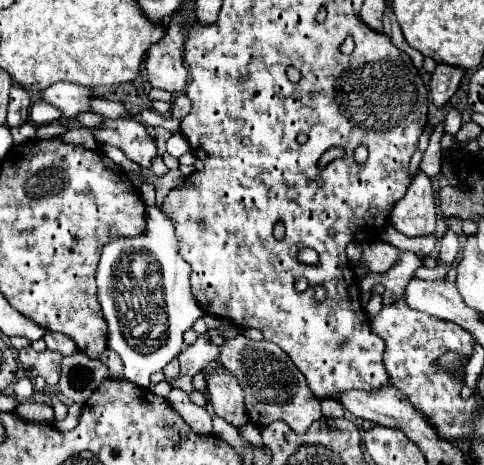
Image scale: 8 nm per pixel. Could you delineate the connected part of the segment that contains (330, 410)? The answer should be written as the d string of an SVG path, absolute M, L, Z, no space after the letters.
M322 398L322 414L326 418L344 418L344 408L338 400L332 400L332 398Z

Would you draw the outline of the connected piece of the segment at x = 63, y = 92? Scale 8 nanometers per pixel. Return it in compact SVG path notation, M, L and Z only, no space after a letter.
M56 82L50 88L42 90L42 100L56 106L66 118L74 118L78 112L90 110L92 96L94 96L92 88L76 86L68 82Z

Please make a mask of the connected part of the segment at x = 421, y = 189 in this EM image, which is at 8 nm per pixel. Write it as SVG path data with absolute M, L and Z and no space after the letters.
M418 170L402 200L392 210L392 226L406 236L436 232L436 192L430 178Z

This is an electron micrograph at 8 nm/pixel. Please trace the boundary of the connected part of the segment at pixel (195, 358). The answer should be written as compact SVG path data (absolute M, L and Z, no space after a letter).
M204 332L204 334L198 334L196 342L186 346L180 354L178 354L178 360L180 360L180 376L172 382L174 388L180 388L184 392L192 392L192 376L200 370L204 370L212 360L218 358L222 346L210 342L210 332Z

